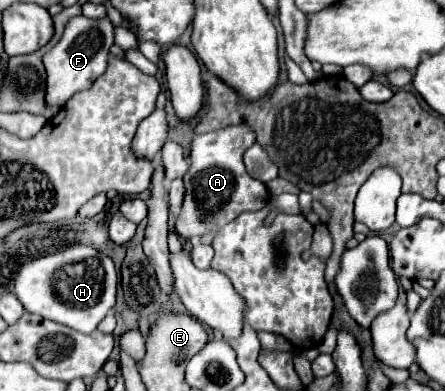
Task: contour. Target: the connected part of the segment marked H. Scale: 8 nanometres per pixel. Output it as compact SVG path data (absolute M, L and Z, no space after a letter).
M70 246L58 254L36 258L16 272L16 296L24 310L92 334L116 304L118 274L114 262L90 246Z

